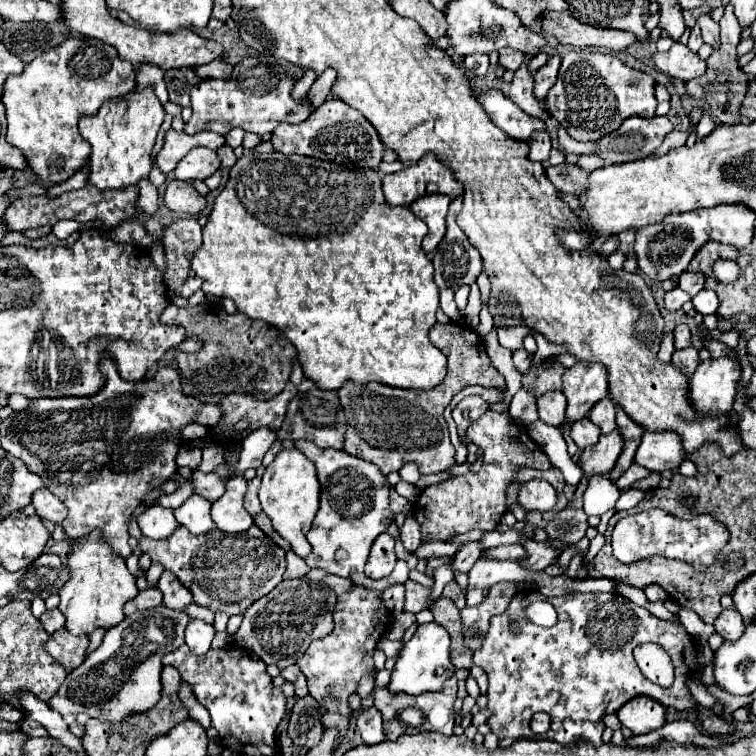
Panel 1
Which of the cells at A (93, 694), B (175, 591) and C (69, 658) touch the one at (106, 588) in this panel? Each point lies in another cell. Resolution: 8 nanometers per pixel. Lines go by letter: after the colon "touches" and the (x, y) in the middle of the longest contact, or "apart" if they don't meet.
A: touches (118, 624)
B: apart
C: touches (73, 634)

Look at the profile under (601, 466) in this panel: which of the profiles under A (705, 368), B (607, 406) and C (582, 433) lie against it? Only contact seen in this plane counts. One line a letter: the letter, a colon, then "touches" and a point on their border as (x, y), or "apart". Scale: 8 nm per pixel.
A: apart
B: touches (609, 432)
C: touches (593, 444)

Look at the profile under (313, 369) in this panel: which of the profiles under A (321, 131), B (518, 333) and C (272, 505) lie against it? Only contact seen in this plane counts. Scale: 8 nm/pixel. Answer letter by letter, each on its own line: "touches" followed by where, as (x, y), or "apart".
A: touches (325, 160)
B: apart
C: apart

